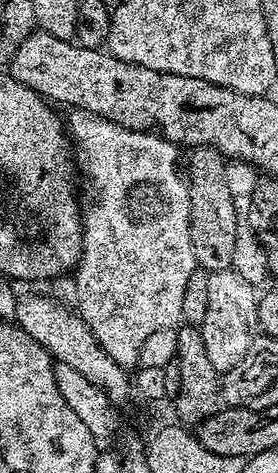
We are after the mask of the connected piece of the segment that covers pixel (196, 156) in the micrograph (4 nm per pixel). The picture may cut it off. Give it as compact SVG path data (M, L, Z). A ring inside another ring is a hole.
M199 145L188 150L189 202L191 203L191 243L198 266L210 271L224 269L233 260L233 249L237 238L235 203L227 187L227 159L209 145Z

